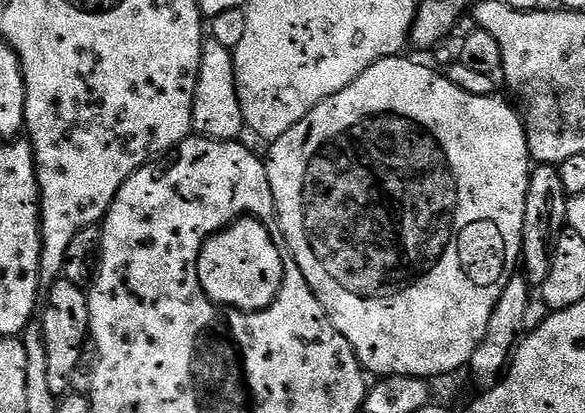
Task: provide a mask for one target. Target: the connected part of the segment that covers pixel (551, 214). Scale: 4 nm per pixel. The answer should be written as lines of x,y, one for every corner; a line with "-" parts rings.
535,165
530,172
526,211
524,212
524,228
522,229
521,269
531,287
541,288
544,280
548,280
548,268
552,268
554,241
567,229
566,203
568,195
564,188
564,180
560,180
557,166

